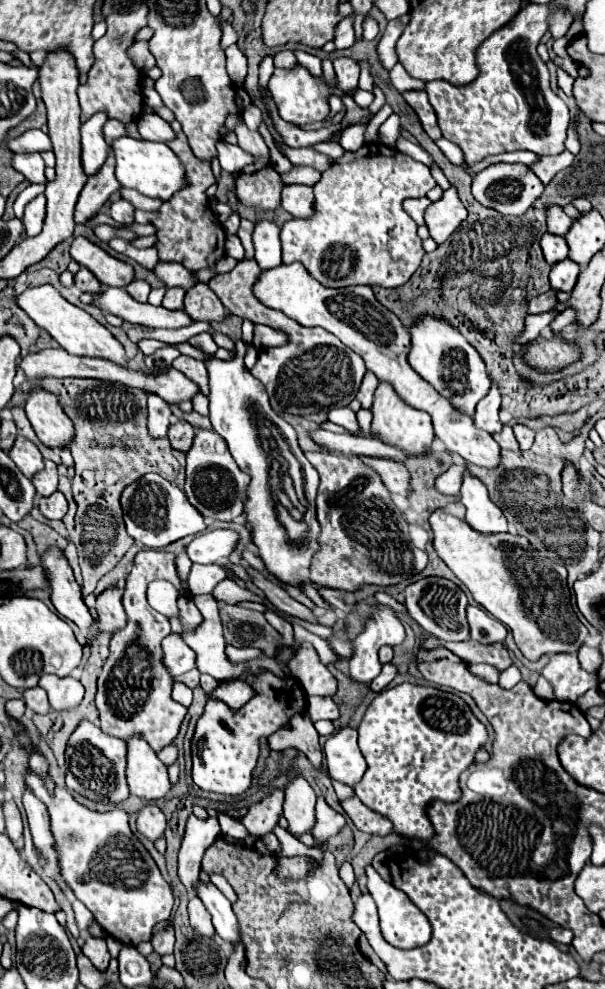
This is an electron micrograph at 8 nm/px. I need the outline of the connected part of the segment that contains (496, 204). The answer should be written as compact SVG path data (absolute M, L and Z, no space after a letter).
M494 163L474 175L472 193L474 197L502 215L522 215L544 191L544 183L534 175L528 165L522 163Z

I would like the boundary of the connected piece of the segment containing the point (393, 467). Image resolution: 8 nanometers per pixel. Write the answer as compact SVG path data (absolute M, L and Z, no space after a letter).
M358 457L364 465L372 467L382 483L388 487L388 491L392 493L400 493L400 495L408 495L408 469L400 463L400 461L394 461L394 459L386 459L386 457Z

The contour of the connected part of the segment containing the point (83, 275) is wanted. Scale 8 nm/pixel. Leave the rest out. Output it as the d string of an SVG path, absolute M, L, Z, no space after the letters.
M80 267L80 271L74 275L74 283L80 291L90 291L90 293L100 293L102 285L100 281L96 281L96 277L92 277L92 271L90 269L84 269Z

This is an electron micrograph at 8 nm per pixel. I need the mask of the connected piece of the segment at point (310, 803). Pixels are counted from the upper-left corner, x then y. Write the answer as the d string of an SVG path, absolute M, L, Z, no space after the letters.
M294 777L286 787L284 817L294 837L310 833L316 825L316 793L304 777Z

